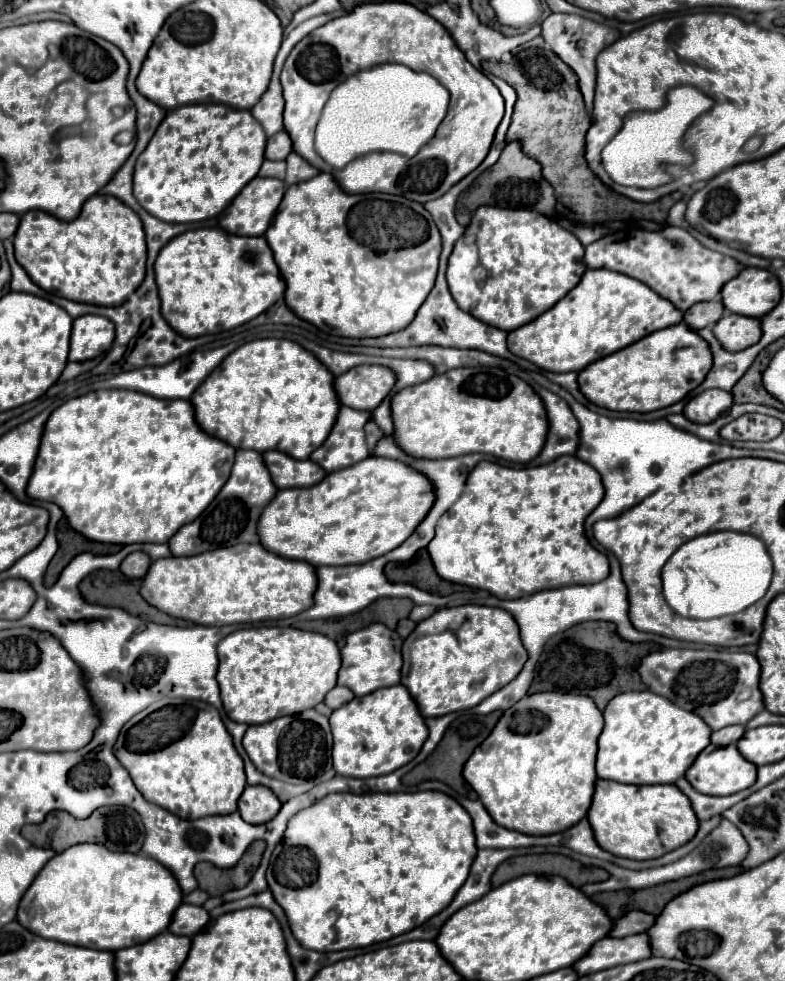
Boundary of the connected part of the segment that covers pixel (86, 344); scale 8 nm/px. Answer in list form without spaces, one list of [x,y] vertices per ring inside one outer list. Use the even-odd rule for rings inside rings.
[[[83,315],[73,321],[69,361],[89,361],[109,351],[115,339],[115,327],[99,315]]]

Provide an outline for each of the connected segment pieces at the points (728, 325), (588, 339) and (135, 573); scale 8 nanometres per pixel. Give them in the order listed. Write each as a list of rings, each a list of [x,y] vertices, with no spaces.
[[[725,315],[721,317],[713,333],[725,351],[741,351],[755,345],[761,339],[761,323],[759,319],[745,319],[743,315]]]
[[[587,269],[579,285],[553,305],[553,309],[515,331],[509,331],[507,349],[545,371],[569,373],[581,371],[585,365],[681,321],[683,313],[667,299],[653,293],[645,283],[607,269]]]
[[[135,551],[135,553],[131,553],[131,555],[127,555],[123,559],[119,569],[121,569],[123,575],[127,575],[131,579],[139,579],[139,577],[143,577],[147,573],[149,565],[151,565],[149,557],[145,553],[141,553],[141,551]]]

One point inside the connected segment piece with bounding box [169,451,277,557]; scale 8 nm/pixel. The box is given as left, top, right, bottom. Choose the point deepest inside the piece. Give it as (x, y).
(237, 508)

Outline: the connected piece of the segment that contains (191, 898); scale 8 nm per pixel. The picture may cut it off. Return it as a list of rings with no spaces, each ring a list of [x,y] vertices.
[[[195,889],[195,891],[191,891],[191,893],[187,893],[187,895],[183,895],[183,903],[189,903],[189,905],[203,905],[205,901],[207,901],[207,893],[205,891],[201,891],[201,889]]]

